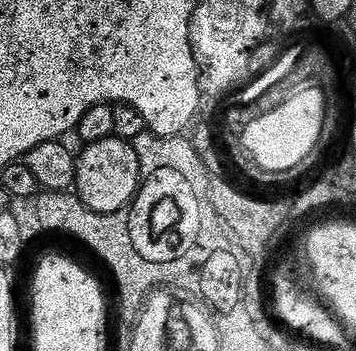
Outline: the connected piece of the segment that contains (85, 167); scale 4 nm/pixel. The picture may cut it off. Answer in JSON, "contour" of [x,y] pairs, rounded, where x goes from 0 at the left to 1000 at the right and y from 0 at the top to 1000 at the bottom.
{"contour":[[[320,387],[301,399],[247,407],[236,425],[239,430],[216,439],[216,561],[244,595],[267,607],[343,607],[382,564],[399,521],[390,444],[371,402]]]}

